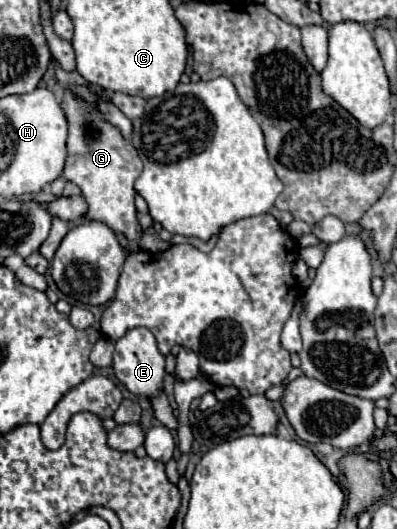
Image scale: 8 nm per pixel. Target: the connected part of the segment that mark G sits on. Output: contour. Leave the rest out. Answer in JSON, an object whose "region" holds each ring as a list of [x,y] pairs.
{"region":[[[68,88],[62,98],[62,110],[68,120],[68,158],[64,178],[82,188],[82,196],[90,206],[86,214],[88,218],[100,220],[112,230],[122,232],[130,240],[130,250],[138,250],[138,238],[142,234],[134,208],[134,180],[142,172],[138,152],[130,142],[126,142],[114,124],[104,120],[98,102],[86,102]]]}

